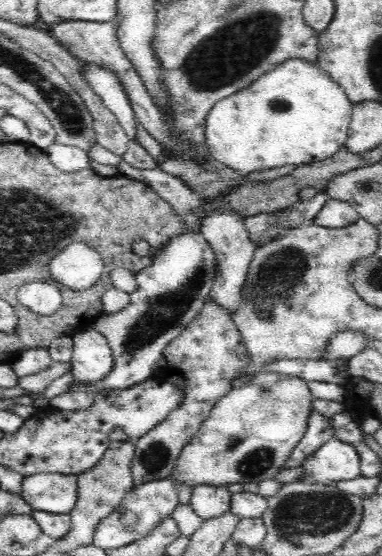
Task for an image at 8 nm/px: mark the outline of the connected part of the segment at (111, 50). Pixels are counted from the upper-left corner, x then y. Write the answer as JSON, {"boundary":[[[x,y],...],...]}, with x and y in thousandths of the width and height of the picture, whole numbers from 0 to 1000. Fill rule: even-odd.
{"boundary":[[[298,32],[288,40],[157,40],[147,47],[123,50],[131,61],[173,88],[181,90],[196,103],[230,115],[249,115],[283,129],[291,129],[319,153],[325,169],[332,169],[335,183],[351,200],[356,214],[398,241],[421,261],[429,264],[429,273],[445,259],[440,237],[429,232],[429,223],[421,219],[421,203],[406,191],[393,164],[382,160],[377,144],[361,135],[361,128],[351,122],[351,113],[340,110],[340,103],[330,99],[319,81],[314,81],[314,67],[309,67],[312,36]]]}

